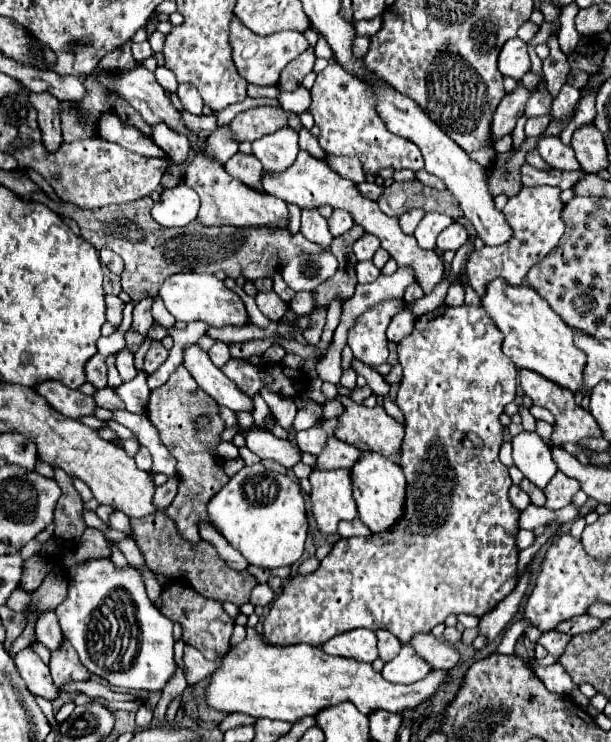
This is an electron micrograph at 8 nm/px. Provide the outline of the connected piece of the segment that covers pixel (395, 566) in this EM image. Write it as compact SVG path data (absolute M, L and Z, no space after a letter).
M441 306L429 314L423 314L417 318L413 332L399 342L397 346L397 354L399 354L399 364L403 366L403 380L399 384L399 392L397 392L397 406L401 408L403 416L405 416L405 438L403 438L403 446L401 446L401 468L405 472L407 478L407 492L405 492L405 504L403 504L403 516L401 520L397 520L397 524L393 528L389 528L389 532L379 532L379 534L371 534L367 538L341 538L337 544L333 544L331 552L321 560L319 568L307 576L295 576L291 578L279 598L273 602L265 624L263 624L263 636L265 640L269 640L271 644L281 644L281 646L289 646L289 644L311 644L311 646L321 646L325 644L329 638L355 630L355 628L369 628L369 630L379 630L385 628L389 632L393 632L403 644L407 644L411 640L411 636L415 632L431 632L433 626L445 622L445 618L449 614L471 614L481 618L483 614L487 614L489 610L493 610L499 600L503 600L517 584L517 562L519 562L519 548L517 548L517 532L519 532L519 516L521 510L513 508L513 504L509 504L509 488L511 488L511 476L509 476L509 468L499 460L499 448L503 444L503 426L499 422L499 414L503 412L505 404L513 402L515 392L517 392L517 370L513 360L509 360L503 350L501 350L501 332L497 330L497 326L493 324L493 320L483 312L481 306Z

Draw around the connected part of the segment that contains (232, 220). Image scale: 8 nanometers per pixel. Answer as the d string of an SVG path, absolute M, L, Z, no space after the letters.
M205 146L199 150L195 160L189 164L185 172L185 184L193 190L197 190L201 198L201 210L197 216L199 224L205 226L285 226L289 224L289 212L287 204L271 194L261 194L243 182L231 178L223 164L217 164L215 160L205 156Z

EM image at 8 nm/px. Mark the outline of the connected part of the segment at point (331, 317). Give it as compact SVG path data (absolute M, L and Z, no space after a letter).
M341 300L337 302L333 302L333 304L329 304L329 312L327 312L327 324L325 326L337 326L339 324L339 316L341 316L341 308L343 308L343 304L341 304Z

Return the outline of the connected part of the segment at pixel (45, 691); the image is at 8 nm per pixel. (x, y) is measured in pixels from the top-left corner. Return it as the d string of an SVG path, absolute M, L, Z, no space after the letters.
M31 646L17 652L15 666L17 666L21 678L25 680L27 688L33 694L43 696L47 700L53 700L57 696L57 688L53 686L49 666L39 658L39 654L35 654L35 650Z

